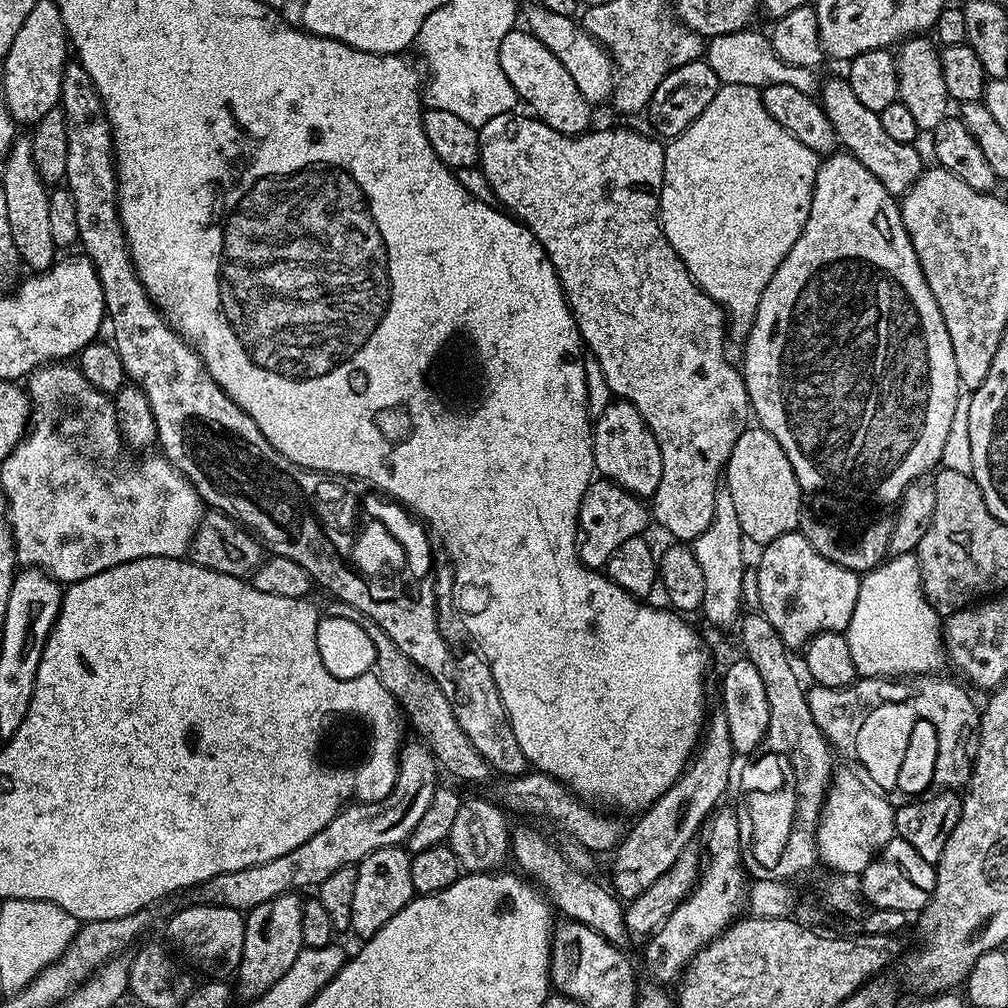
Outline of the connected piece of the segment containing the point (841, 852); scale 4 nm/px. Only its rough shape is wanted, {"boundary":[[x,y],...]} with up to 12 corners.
{"boundary":[[837,767],[816,850],[859,877],[896,836],[896,808]]}

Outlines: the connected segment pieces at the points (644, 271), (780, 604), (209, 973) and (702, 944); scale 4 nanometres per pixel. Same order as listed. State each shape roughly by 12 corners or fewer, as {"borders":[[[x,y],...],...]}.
{"borders":[[[490,118],[613,397],[662,450],[650,516],[714,518],[750,424],[726,313],[660,228],[665,145]],[[799,530],[763,545],[759,611],[789,649],[844,632],[861,577]],[[197,903],[168,920],[171,947],[208,978],[240,967],[244,916]],[[714,812],[692,893],[651,933],[655,979],[679,981],[746,908],[742,820]]]}

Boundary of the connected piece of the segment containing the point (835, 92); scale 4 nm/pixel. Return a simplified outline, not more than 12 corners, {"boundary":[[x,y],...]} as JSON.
{"boundary":[[847,79],[818,99],[843,151],[894,197],[926,167],[916,144],[886,135]]}

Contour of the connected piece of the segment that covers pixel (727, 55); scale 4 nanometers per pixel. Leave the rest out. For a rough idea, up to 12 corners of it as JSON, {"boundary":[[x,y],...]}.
{"boundary":[[745,30],[706,44],[721,84],[798,86],[815,93],[817,73],[774,54],[767,35]]}

